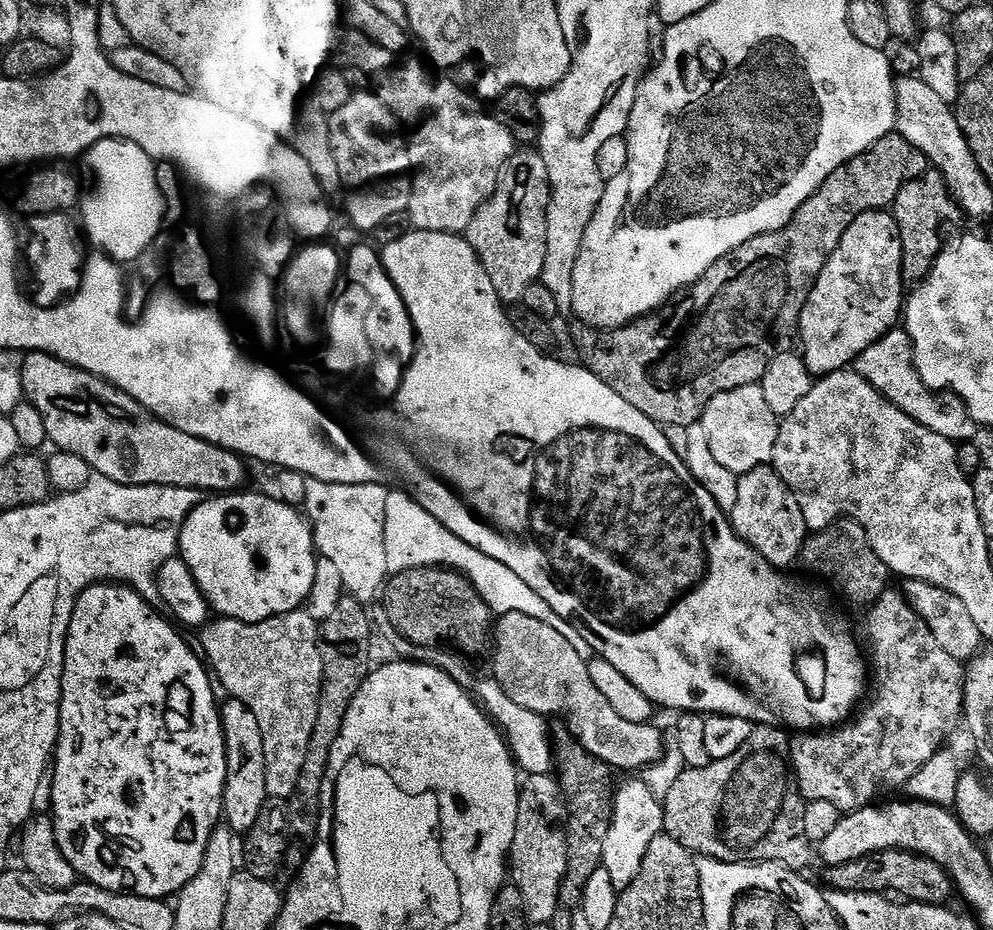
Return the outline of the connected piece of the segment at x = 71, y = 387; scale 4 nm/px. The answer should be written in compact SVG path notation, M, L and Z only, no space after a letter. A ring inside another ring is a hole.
M29 352L24 356L22 366L22 386L24 400L33 404L42 414L42 422L46 422L46 434L49 441L59 451L78 454L78 458L86 458L97 476L110 478L110 482L129 484L130 486L174 486L175 488L196 488L202 494L235 493L244 482L245 461L235 452L228 452L204 440L194 438L164 420L146 411L139 402L130 398L125 392L99 380L81 368L70 366L58 358L45 352Z

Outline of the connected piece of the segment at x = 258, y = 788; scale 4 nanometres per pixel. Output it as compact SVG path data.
M231 698L225 699L220 708L220 725L224 731L224 745L228 755L228 773L224 783L224 811L222 820L233 833L247 834L258 822L258 814L262 814L265 804L269 803L270 797L266 790L266 754L262 750L262 730L258 730L258 718L250 714L250 710L242 702Z

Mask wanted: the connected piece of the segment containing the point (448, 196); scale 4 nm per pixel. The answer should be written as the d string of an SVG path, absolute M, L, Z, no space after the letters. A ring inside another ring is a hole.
M447 74L440 76L432 76L432 124L416 124L416 120L408 120L403 127L410 133L410 151L412 154L412 162L414 165L414 179L412 181L412 197L406 209L406 216L412 219L411 227L421 232L454 232L457 234L467 233L468 227L474 222L474 218L484 204L488 203L493 196L496 195L501 187L502 180L500 175L513 163L514 157L518 152L518 141L510 130L506 130L506 126L502 126L502 122L496 120L495 115L491 111L488 112L484 108L485 105L471 91L465 90Z

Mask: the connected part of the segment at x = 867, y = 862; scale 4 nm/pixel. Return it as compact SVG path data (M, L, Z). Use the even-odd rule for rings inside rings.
M891 848L885 852L872 852L869 856L864 856L854 862L845 864L834 864L823 869L824 880L828 883L829 889L837 892L856 892L856 893L875 893L893 894L897 892L897 897L903 898L908 902L918 904L939 904L941 906L949 903L948 899L954 896L954 883L948 871L942 866L935 864L933 860L926 856L920 856L917 852L902 852L898 848Z

